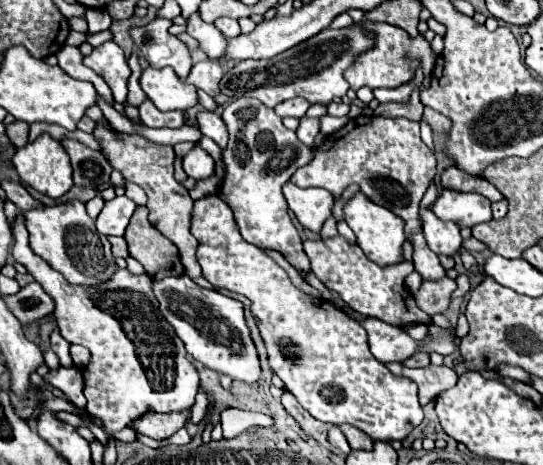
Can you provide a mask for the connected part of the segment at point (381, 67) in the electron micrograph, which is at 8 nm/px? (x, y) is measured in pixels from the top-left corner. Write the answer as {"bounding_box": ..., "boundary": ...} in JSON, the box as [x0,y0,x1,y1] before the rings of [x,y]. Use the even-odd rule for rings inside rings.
{"bounding_box":[344,22,437,90],"boundary":[[[366,22],[366,24],[370,26],[372,32],[376,32],[376,46],[364,52],[354,62],[354,66],[344,72],[344,78],[348,80],[352,90],[358,90],[362,86],[368,86],[372,90],[374,88],[398,88],[414,78],[418,67],[421,67],[426,76],[432,75],[437,56],[432,51],[430,42],[422,34],[412,38],[408,36],[408,32],[386,22]]]}

